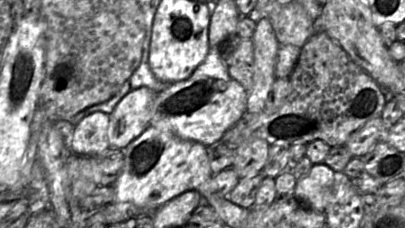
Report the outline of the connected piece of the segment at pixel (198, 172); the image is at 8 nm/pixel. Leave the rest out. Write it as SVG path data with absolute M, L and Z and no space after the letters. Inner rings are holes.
M152 125L122 151L125 156L124 166L112 184L115 202L130 203L143 210L155 211L189 190L197 190L203 195L203 188L212 175L208 151L204 145L180 138Z

